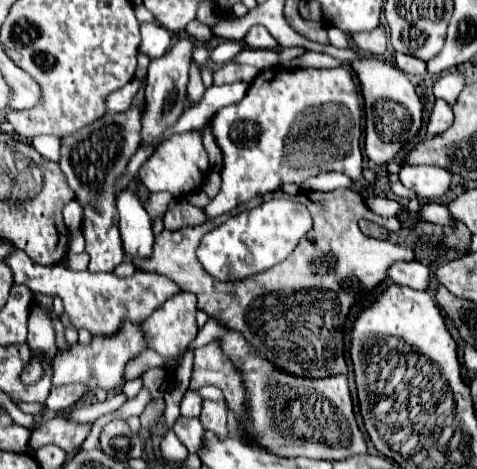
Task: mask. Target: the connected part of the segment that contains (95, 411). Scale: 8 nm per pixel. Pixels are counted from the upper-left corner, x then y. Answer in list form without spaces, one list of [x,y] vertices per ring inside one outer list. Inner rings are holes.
[[[117,393],[111,401],[105,401],[105,403],[93,403],[89,407],[81,407],[81,409],[71,409],[71,411],[65,411],[61,413],[67,421],[73,421],[73,423],[93,423],[97,417],[109,413],[109,411],[115,411],[119,409],[123,403],[127,401],[125,393]]]

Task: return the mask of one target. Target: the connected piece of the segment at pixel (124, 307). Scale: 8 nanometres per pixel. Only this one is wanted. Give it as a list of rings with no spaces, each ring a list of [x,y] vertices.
[[[15,251],[5,259],[9,263],[15,283],[23,283],[31,287],[35,293],[45,293],[49,297],[59,297],[65,305],[63,323],[73,325],[75,329],[89,329],[91,335],[113,335],[125,317],[133,321],[147,319],[159,305],[163,305],[169,297],[179,293],[181,289],[167,277],[147,271],[135,271],[133,277],[119,279],[113,273],[89,273],[89,271],[71,271],[61,263],[41,267],[33,263],[23,251]]]

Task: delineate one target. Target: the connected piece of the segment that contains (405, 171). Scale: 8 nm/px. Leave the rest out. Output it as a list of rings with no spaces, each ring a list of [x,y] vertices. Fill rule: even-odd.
[[[403,165],[399,181],[419,197],[441,197],[449,191],[451,173],[431,165]]]

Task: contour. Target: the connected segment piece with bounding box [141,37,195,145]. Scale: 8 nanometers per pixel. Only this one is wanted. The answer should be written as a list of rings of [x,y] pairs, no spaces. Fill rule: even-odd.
[[[181,39],[177,41],[163,57],[153,59],[149,65],[149,73],[145,79],[145,117],[143,117],[143,131],[141,131],[141,145],[151,143],[157,139],[167,127],[171,127],[181,113],[185,111],[185,97],[187,97],[187,71],[191,65],[191,53],[193,53],[193,41]]]

